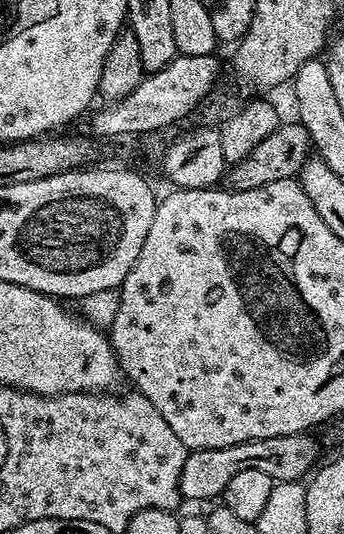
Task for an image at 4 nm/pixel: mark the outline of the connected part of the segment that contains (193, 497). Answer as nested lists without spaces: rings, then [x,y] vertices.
[[[296,433],[290,437],[239,443],[235,447],[192,450],[186,456],[183,475],[179,479],[182,498],[186,502],[209,501],[212,497],[220,498],[225,492],[227,483],[231,483],[231,478],[239,475],[239,471],[248,471],[250,467],[254,471],[267,471],[267,475],[271,475],[274,482],[300,482],[318,464],[317,445],[311,438],[312,436],[304,433]]]

